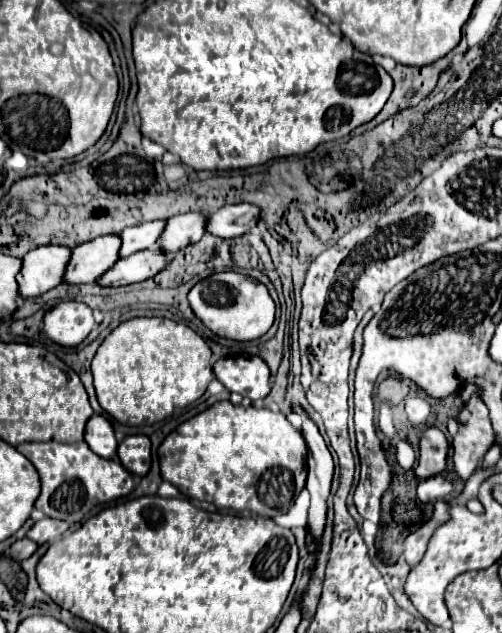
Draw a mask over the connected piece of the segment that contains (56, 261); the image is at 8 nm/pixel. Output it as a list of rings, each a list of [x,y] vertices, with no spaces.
[[[40,245],[24,255],[24,267],[16,275],[20,297],[38,297],[62,283],[66,263],[70,259],[68,247]]]

